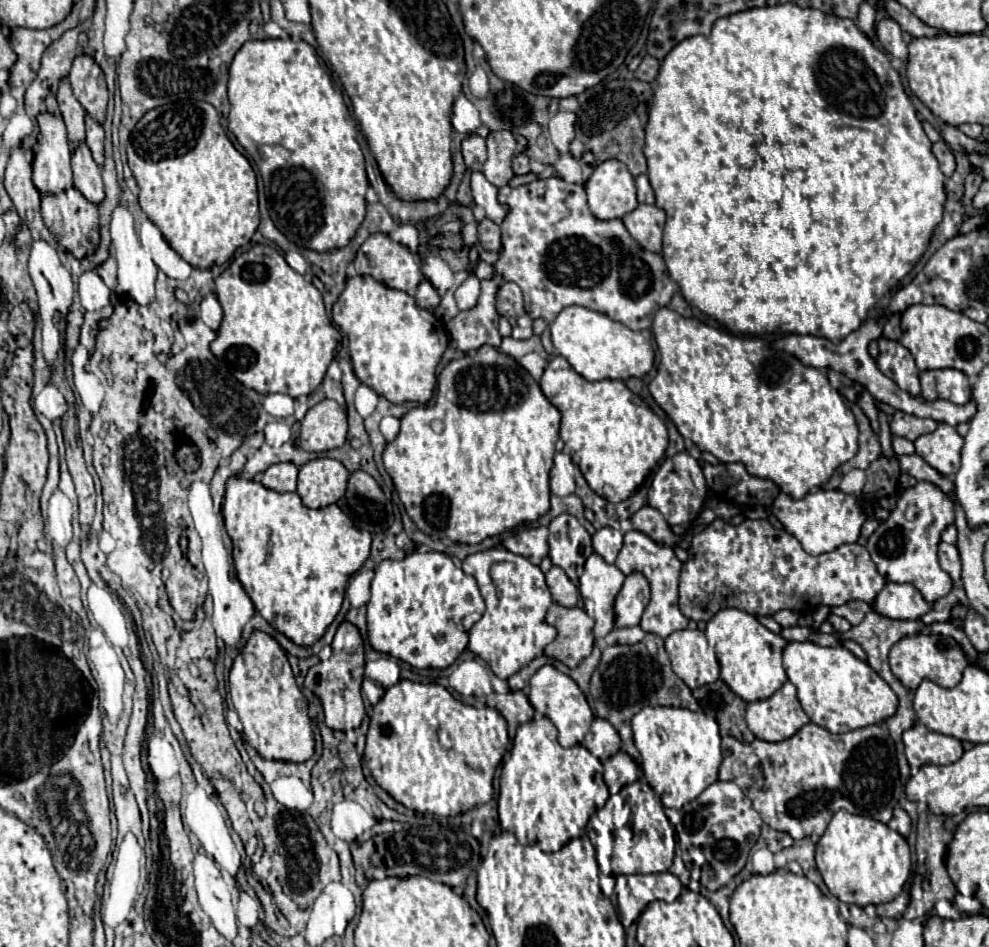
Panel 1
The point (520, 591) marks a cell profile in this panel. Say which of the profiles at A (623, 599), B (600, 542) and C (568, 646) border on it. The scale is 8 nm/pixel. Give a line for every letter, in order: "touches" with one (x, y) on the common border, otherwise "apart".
A: apart
B: apart
C: touches (550, 625)

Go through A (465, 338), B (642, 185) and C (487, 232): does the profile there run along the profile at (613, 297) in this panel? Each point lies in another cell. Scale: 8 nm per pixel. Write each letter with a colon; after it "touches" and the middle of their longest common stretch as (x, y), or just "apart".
A: touches (500, 273)
B: apart
C: touches (500, 238)

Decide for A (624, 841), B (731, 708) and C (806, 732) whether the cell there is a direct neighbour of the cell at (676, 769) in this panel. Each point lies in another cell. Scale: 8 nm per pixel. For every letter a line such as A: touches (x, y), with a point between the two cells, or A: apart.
A: touches (655, 792)
B: touches (714, 719)
C: touches (721, 758)

